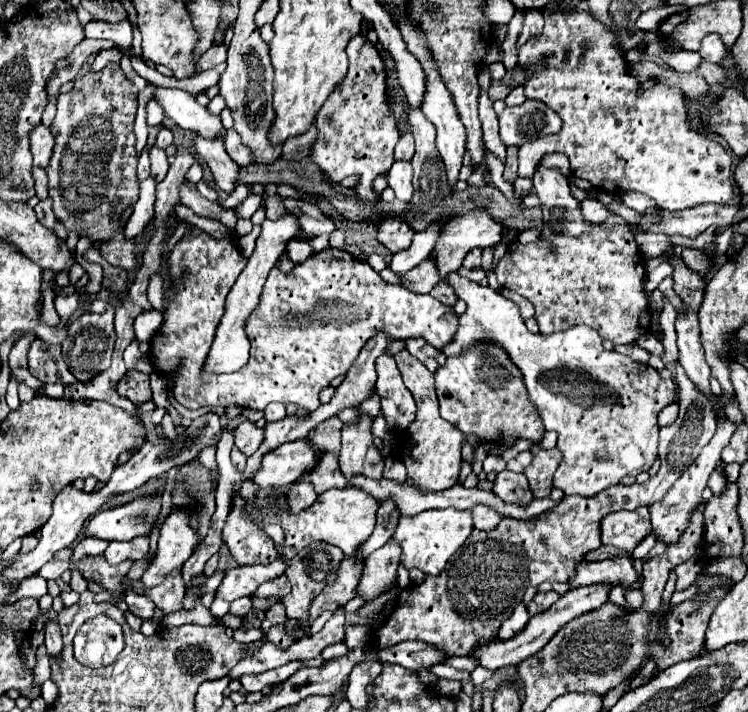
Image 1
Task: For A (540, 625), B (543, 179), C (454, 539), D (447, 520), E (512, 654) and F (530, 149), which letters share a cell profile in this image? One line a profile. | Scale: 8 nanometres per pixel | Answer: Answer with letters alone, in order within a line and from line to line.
A E
B
C D
F

